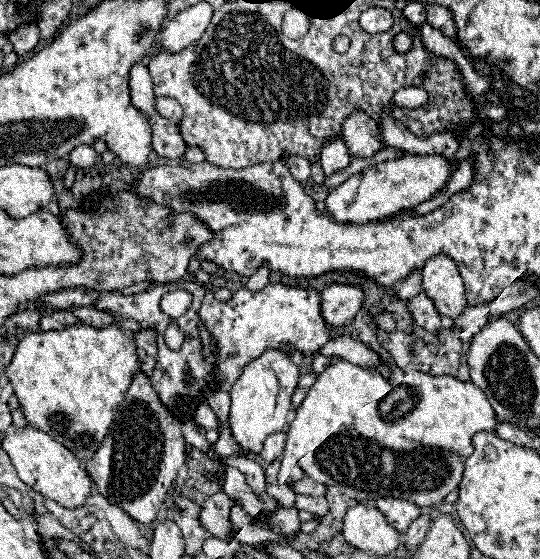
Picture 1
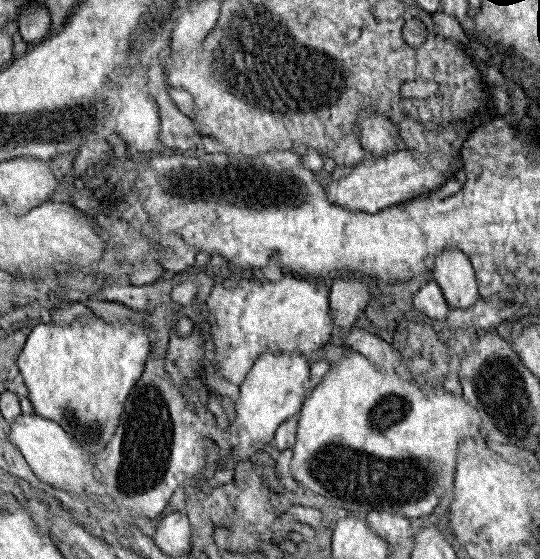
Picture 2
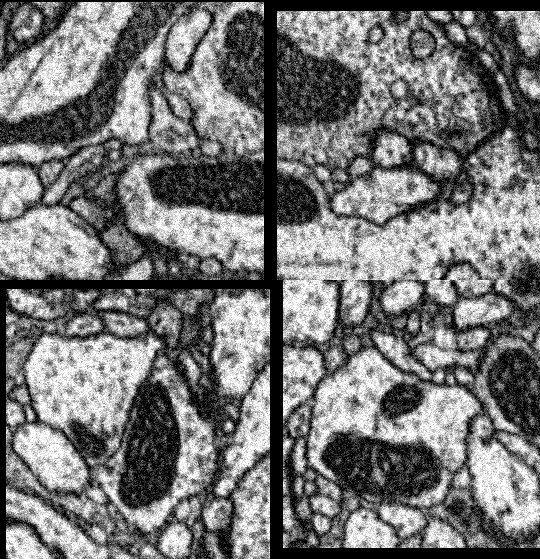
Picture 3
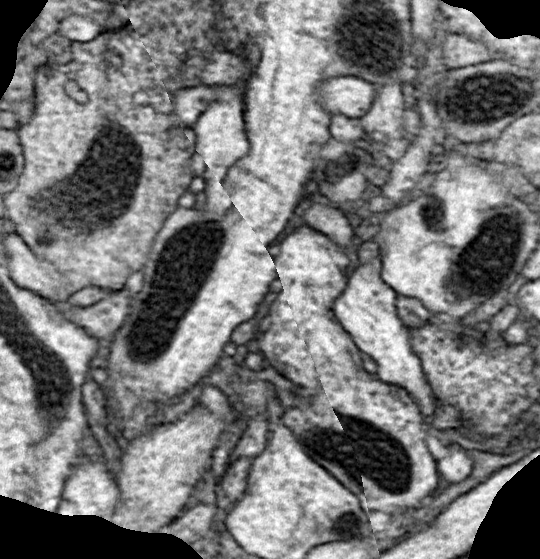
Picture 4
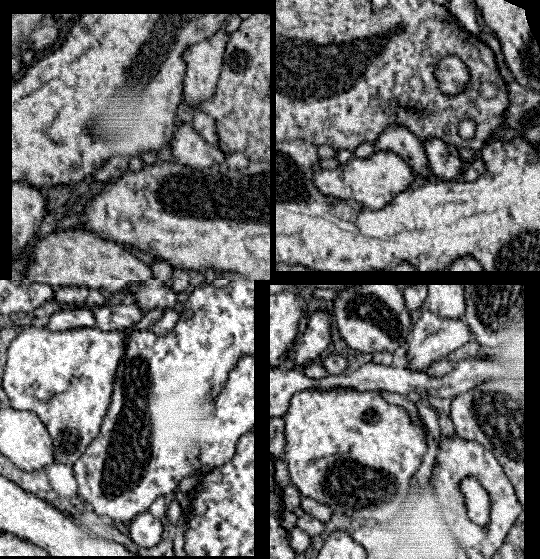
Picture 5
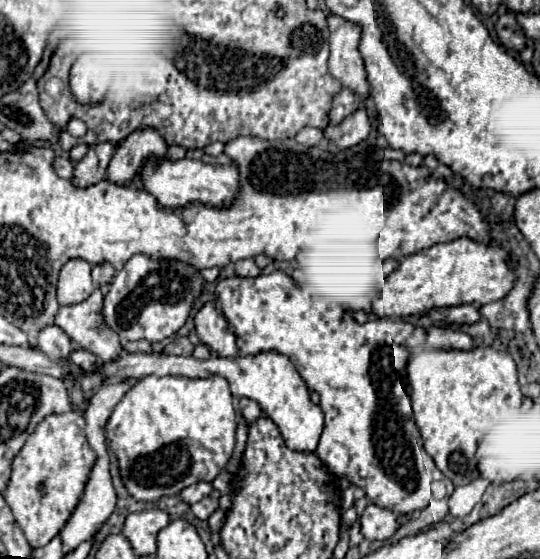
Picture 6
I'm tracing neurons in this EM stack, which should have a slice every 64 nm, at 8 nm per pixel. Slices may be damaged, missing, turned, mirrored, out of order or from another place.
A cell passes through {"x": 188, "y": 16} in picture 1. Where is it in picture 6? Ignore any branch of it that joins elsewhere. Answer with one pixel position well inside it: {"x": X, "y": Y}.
{"x": 345, "y": 66}

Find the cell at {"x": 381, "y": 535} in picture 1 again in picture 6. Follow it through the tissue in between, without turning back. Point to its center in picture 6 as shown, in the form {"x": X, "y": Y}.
{"x": 178, "y": 548}

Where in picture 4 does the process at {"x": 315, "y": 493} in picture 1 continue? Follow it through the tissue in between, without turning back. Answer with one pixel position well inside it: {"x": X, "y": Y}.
{"x": 484, "y": 311}

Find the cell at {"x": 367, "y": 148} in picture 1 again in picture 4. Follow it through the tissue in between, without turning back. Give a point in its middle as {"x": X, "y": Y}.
{"x": 188, "y": 103}

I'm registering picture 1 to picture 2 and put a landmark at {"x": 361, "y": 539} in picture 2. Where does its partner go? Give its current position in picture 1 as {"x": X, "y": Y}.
{"x": 371, "y": 529}

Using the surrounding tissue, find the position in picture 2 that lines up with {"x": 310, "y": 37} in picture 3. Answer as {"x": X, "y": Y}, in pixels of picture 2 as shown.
{"x": 303, "y": 26}

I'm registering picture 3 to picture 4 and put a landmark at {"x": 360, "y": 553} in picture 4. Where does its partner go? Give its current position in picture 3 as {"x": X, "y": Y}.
{"x": 70, "y": 472}

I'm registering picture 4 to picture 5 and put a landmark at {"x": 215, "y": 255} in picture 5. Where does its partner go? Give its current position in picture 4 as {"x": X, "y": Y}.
{"x": 214, "y": 337}

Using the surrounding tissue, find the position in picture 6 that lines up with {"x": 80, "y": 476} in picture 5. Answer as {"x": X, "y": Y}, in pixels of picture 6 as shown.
{"x": 444, "y": 491}

